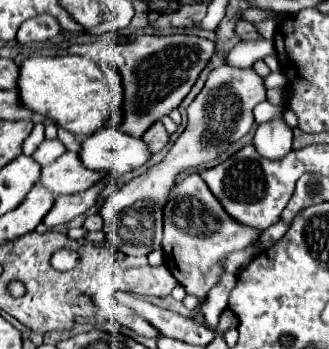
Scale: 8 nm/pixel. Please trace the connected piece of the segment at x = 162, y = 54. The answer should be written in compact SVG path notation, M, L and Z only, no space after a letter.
M144 34L144 36L138 36L134 42L128 42L128 44L106 46L100 52L100 62L102 64L112 64L120 72L122 86L124 86L120 124L116 124L116 128L128 132L130 136L142 136L154 122L158 122L162 116L168 116L186 98L186 94L194 86L198 74L208 64L212 54L214 54L214 42L212 40L198 38L198 36L188 36L188 34L172 34L172 36Z

